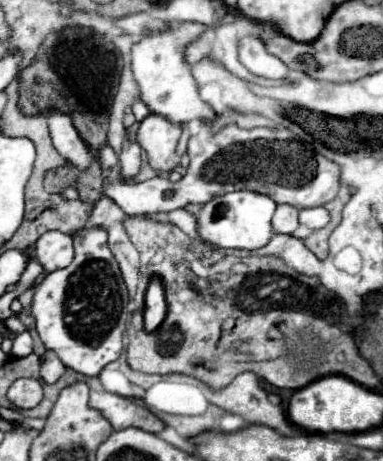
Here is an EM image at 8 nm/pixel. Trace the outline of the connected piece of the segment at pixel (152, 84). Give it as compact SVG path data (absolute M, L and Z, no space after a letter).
M168 22L162 32L144 34L132 46L132 72L140 86L142 100L154 114L162 114L176 124L184 124L190 120L216 120L216 112L210 104L206 104L198 96L198 84L190 72L190 64L186 62L186 48L196 42L208 30L202 22Z

